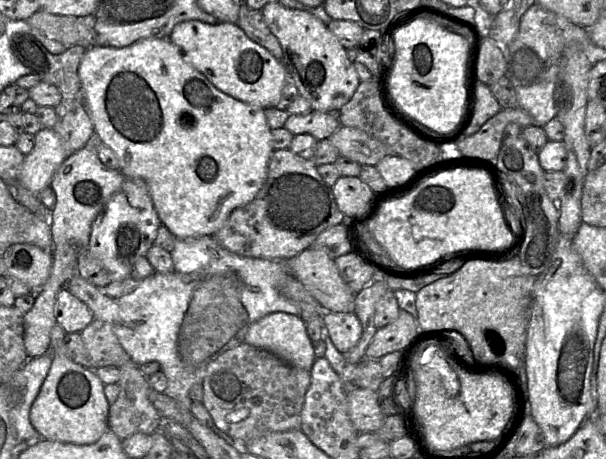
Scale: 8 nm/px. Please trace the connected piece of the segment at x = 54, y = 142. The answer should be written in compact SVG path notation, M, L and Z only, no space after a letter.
M43 128L35 134L35 145L32 151L25 155L18 182L26 189L34 194L39 193L47 186L50 186L51 179L68 157L67 152L63 148L60 138L53 128Z

